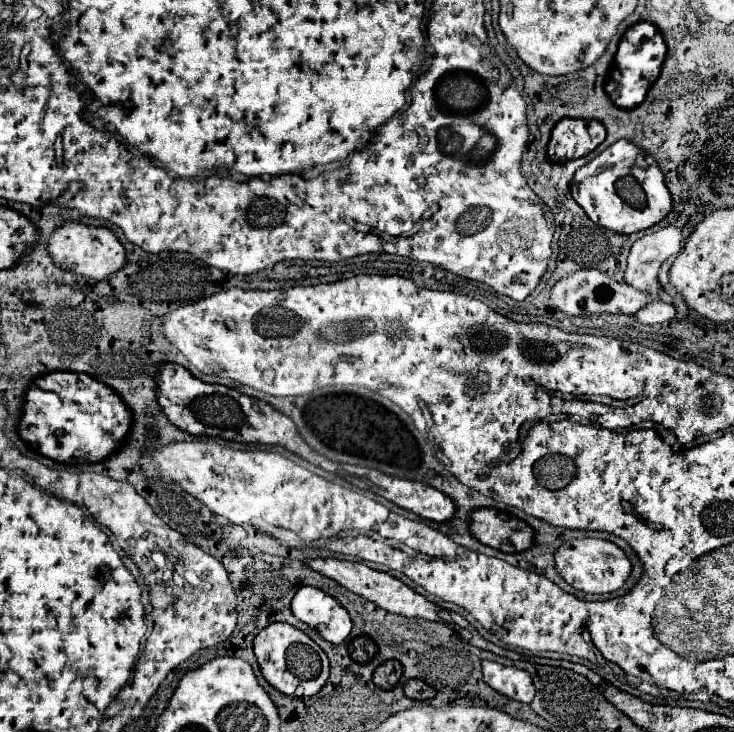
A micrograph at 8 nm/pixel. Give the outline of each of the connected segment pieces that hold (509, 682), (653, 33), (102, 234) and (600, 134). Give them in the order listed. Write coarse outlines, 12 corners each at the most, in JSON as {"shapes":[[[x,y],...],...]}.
{"shapes":[[[483,660],[483,680],[529,704],[535,686],[525,670]],[[633,24],[611,62],[607,94],[635,108],[657,80],[665,40]],[[63,222],[47,242],[59,268],[109,278],[125,248],[105,226]],[[563,118],[547,154],[553,162],[587,156],[605,140],[599,120]]]}

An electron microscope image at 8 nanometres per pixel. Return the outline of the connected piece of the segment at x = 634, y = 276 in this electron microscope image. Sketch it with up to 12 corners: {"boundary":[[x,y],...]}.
{"boundary":[[677,228],[635,240],[623,282],[659,290],[661,264],[679,254]]}

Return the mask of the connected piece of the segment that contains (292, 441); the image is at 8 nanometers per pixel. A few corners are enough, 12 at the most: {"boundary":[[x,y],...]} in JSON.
{"boundary":[[159,368],[157,402],[193,436],[279,444],[323,470],[293,420],[267,402]]}

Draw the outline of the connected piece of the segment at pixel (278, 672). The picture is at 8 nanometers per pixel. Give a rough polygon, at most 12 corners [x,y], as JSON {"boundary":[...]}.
{"boundary":[[289,624],[255,636],[267,684],[315,696],[329,680],[325,652]]}

